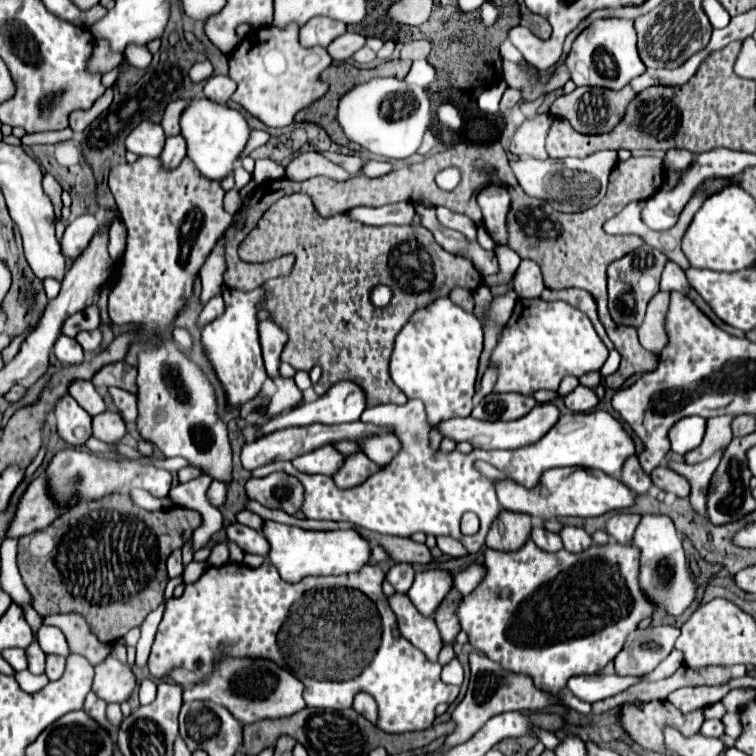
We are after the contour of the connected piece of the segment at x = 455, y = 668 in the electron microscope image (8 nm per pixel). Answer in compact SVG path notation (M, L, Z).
M454 658L448 666L442 668L442 682L444 684L462 684L464 680L464 670L460 666L460 662Z

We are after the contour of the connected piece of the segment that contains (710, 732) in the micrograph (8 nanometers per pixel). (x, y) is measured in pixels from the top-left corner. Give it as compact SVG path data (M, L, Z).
M706 720L700 728L702 736L710 736L710 738L720 738L724 734L724 726L720 720Z

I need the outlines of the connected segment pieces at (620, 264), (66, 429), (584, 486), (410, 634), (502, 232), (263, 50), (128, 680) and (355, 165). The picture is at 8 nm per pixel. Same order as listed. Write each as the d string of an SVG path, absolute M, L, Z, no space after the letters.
M642 246L608 266L608 294L610 294L608 308L610 308L612 320L618 326L632 326L632 328L642 326L646 316L646 306L652 300L652 296L658 292L660 274L666 260L668 258L660 250L652 246Z
M64 396L56 408L56 426L62 440L66 440L72 446L84 446L86 440L92 436L90 432L90 414L86 414L80 404L72 396Z
M554 468L542 474L540 484L534 490L526 490L524 486L504 480L494 482L496 494L504 510L508 512L522 512L530 514L540 520L552 520L562 516L580 516L580 518L594 518L602 516L612 510L626 510L634 506L636 494L626 488L618 478L604 474L602 470L586 470L586 468Z
M394 594L390 600L390 608L398 618L400 634L412 642L418 650L422 650L430 662L438 662L438 654L442 650L442 640L432 618L424 618L416 612L414 604L406 598L406 594Z
M490 184L480 192L480 208L484 214L484 226L496 244L508 244L506 216L510 210L510 194L506 186Z
M272 24L250 30L250 34L228 56L228 74L237 84L231 99L262 120L268 128L286 128L302 108L308 108L314 100L320 100L326 94L328 84L320 80L320 74L330 64L332 58L326 48L302 48L298 42L298 24L288 24L286 28Z
M108 656L102 664L96 666L92 690L106 702L122 704L124 700L130 698L134 684L136 684L136 678L130 666L124 666L116 658Z
M324 152L324 156L328 156L332 162L340 164L342 168L346 168L352 176L356 174L362 174L362 168L364 168L364 160L360 156L344 156L344 154L330 154L330 152Z

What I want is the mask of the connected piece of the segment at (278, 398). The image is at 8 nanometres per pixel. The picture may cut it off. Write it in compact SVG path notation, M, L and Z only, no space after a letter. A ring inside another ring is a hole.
M278 376L274 384L276 384L276 394L272 396L270 406L268 406L267 410L256 418L254 425L262 426L274 414L284 412L284 410L290 410L292 406L298 406L304 400L302 392L294 384L294 378L282 378L282 376Z

